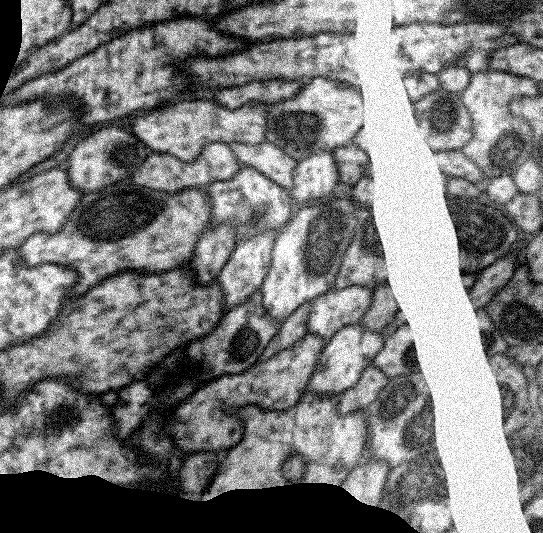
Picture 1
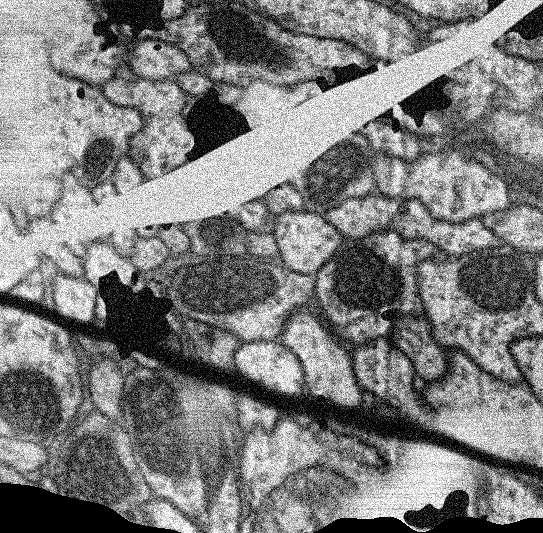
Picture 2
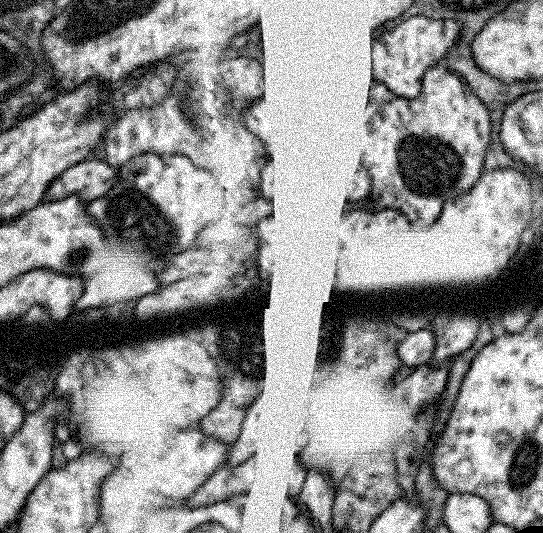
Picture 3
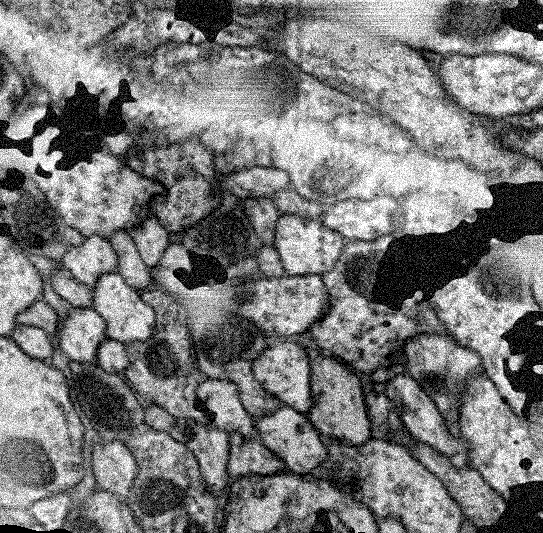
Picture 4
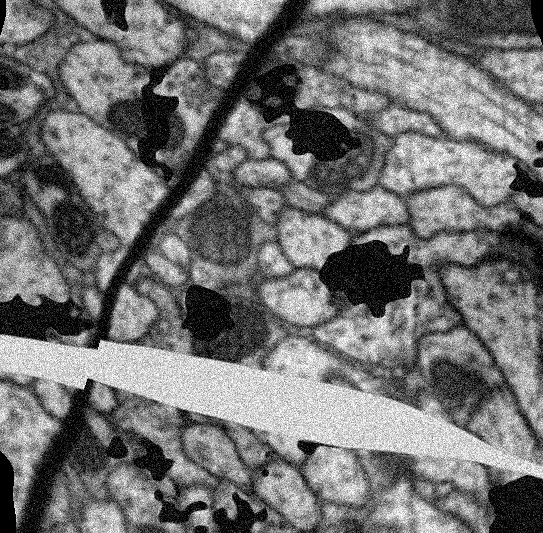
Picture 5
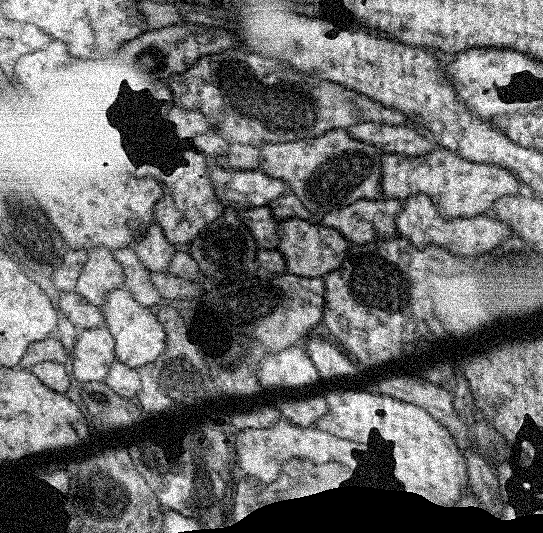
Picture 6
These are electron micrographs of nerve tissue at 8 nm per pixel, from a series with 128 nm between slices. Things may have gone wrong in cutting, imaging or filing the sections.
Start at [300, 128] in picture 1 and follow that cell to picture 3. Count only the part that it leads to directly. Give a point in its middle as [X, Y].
[155, 211]

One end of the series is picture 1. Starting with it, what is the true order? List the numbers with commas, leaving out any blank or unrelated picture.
1, 2, 6, 4, 5, 3

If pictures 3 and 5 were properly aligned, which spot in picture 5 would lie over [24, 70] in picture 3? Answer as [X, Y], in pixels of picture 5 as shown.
[476, 19]

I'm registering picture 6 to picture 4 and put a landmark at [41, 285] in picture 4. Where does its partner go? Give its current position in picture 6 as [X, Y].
[62, 320]

